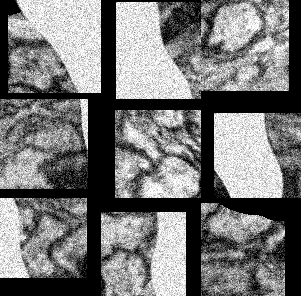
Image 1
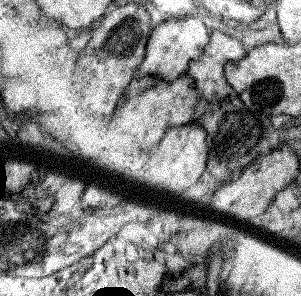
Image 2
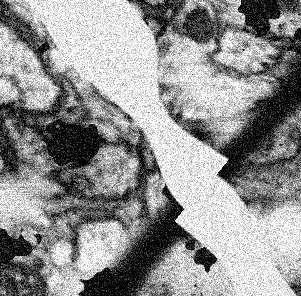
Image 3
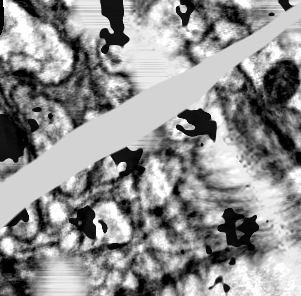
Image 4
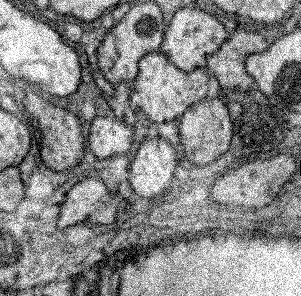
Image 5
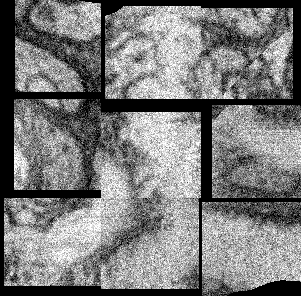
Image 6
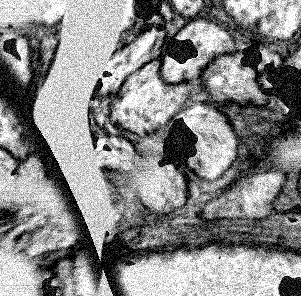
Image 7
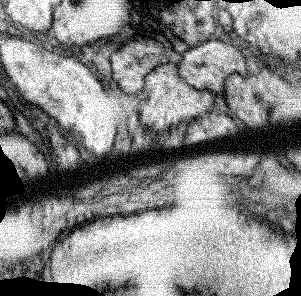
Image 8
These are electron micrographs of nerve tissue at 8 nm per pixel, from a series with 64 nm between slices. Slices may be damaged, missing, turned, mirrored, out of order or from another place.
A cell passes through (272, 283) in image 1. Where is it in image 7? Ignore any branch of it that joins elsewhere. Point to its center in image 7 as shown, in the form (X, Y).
(147, 47)

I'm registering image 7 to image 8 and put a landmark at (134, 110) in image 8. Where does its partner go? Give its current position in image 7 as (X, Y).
(105, 107)

